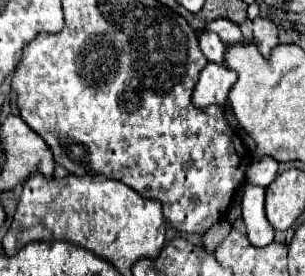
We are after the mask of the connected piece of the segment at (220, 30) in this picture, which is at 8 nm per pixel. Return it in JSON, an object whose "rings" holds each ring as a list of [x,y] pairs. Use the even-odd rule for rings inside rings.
{"rings":[[[226,20],[210,22],[204,28],[204,32],[216,32],[224,44],[238,44],[238,42],[244,40],[242,34],[240,34],[240,26],[234,24],[234,22],[226,22]]]}

